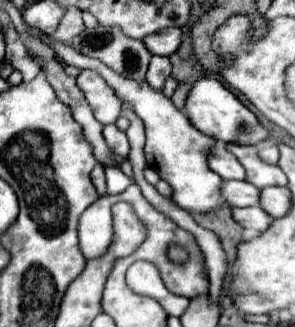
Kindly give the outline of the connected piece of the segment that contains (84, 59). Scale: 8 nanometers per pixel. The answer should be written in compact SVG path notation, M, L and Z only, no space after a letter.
M43 35L43 37L45 37L45 43L49 43L55 49L55 53L61 61L65 61L67 65L79 67L79 69L97 71L107 81L107 85L115 89L119 99L131 103L135 115L145 123L145 135L147 135L145 159L147 159L147 165L153 167L159 173L159 177L165 179L173 187L173 201L181 209L207 213L207 211L213 211L217 205L221 205L219 187L221 187L223 179L207 167L207 149L211 145L215 145L213 137L207 137L199 129L195 129L191 125L191 121L187 119L187 115L181 113L179 109L175 109L171 99L167 99L161 91L153 91L147 83L137 83L133 79L125 79L125 77L117 75L115 71L111 71L107 65L99 63L99 59L91 59L91 57L75 51L73 47L53 43L49 35Z

